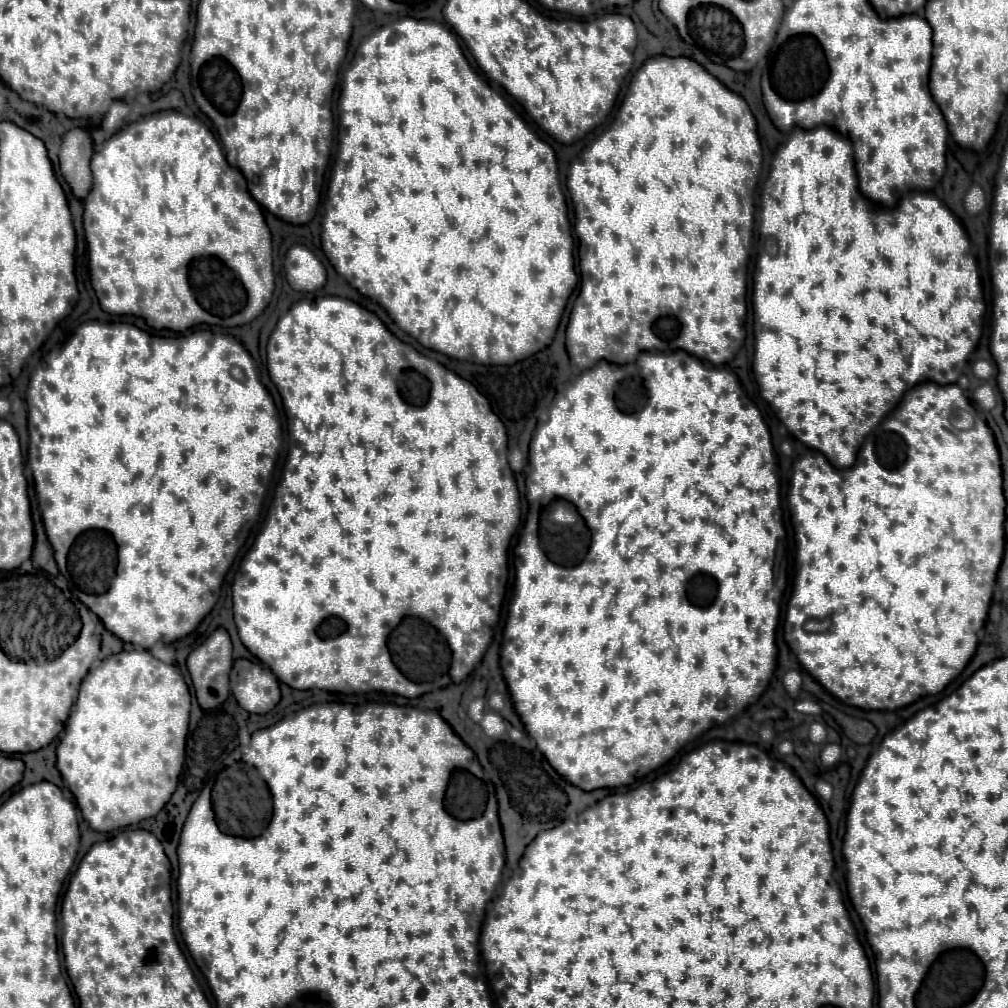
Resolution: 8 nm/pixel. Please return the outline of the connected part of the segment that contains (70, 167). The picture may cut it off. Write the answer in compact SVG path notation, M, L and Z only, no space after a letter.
M73 128L65 134L59 164L65 180L69 182L77 198L85 198L91 190L91 170L89 160L93 156L93 138L83 128Z

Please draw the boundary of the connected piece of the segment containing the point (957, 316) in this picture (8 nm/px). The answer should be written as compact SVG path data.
M817 126L813 130L793 128L785 146L777 152L769 178L763 186L761 198L761 250L753 274L753 310L755 310L755 360L753 370L761 386L761 396L771 404L781 422L789 432L807 444L809 448L821 450L829 462L837 468L851 466L855 462L857 450L865 436L887 416L903 398L903 394L919 382L931 380L937 384L955 384L961 376L967 356L975 348L981 336L981 322L985 312L985 300L979 284L977 264L969 252L969 238L965 228L945 210L945 204L933 194L915 194L901 202L901 208L893 212L877 212L871 202L859 192L859 182L855 174L853 146L849 138L841 136L831 126Z

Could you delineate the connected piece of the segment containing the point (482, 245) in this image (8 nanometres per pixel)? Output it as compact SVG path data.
M406 17L393 22L393 24L387 24L383 28L375 31L372 35L367 37L359 45L359 54L356 54L351 68L345 72L345 78L342 80L341 96L339 96L339 158L337 158L337 164L335 164L335 172L333 172L333 180L329 184L329 190L327 190L327 198L325 202L325 220L323 220L323 232L321 232L321 244L323 244L323 250L327 256L331 256L331 260L335 262L335 268L337 272L353 286L357 288L363 296L369 296L373 298L375 302L379 302L387 312L389 316L397 322L397 326L401 330L405 330L407 334L411 334L413 338L417 338L425 348L431 348L435 352L441 352L445 356L451 356L451 358L469 358L469 362L493 362L493 366L497 364L505 364L505 362L519 362L521 358L527 358L531 354L537 354L541 352L543 348L547 348L551 342L553 342L553 336L557 332L557 326L559 326L559 320L561 320L561 314L565 310L565 304L571 296L571 292L575 290L577 286L577 274L575 274L575 260L573 260L573 246L575 246L575 240L573 240L573 234L571 234L571 224L569 224L569 218L567 218L567 204L565 204L565 196L561 192L561 186L559 186L559 178L557 178L557 158L555 158L555 152L553 148L543 142L541 138L537 138L535 132L531 132L527 128L527 124L515 114L515 110L505 102L505 98L493 88L489 86L471 66L469 62L465 60L463 52L461 52L461 46L457 42L457 38L453 36L453 32L449 28L445 28L443 24L435 22L435 20L415 20L415 18Z

